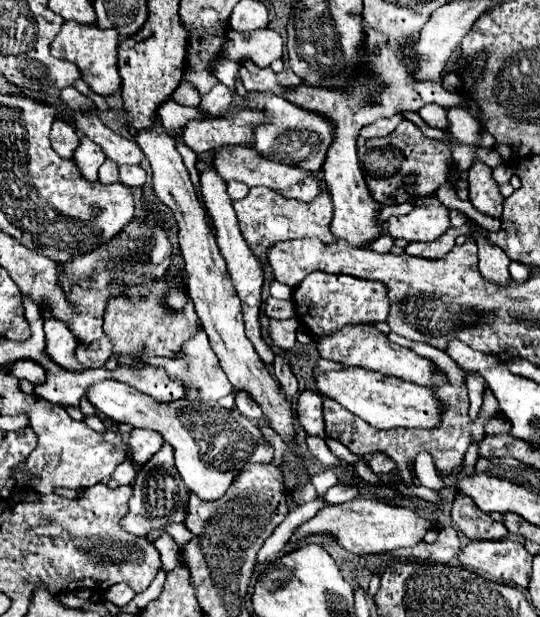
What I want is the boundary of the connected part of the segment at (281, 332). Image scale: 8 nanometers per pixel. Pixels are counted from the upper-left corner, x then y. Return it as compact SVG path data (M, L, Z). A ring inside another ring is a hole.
M271 320L269 322L269 332L271 340L281 348L281 350L291 350L295 346L295 332L297 332L297 320Z

